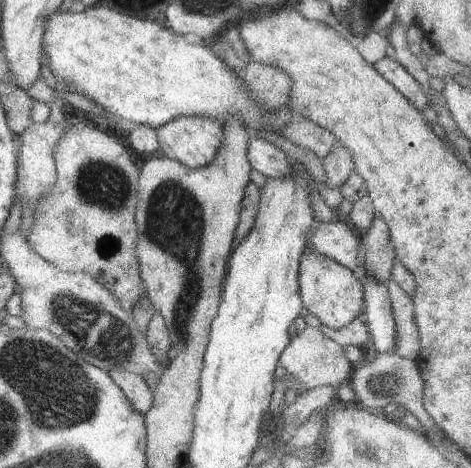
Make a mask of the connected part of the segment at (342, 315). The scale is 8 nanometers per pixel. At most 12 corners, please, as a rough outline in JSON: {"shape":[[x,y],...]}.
{"shape":[[319,252],[301,256],[300,298],[322,326],[362,317],[355,274]]}

